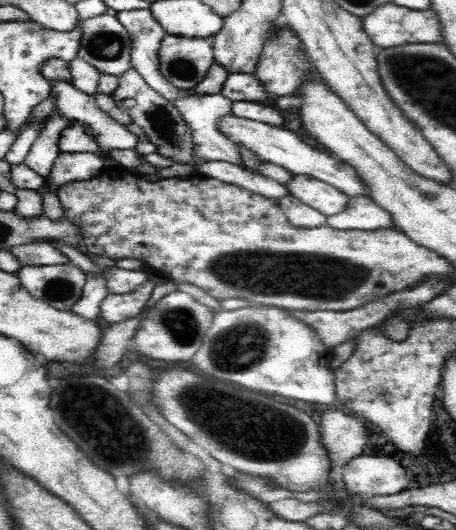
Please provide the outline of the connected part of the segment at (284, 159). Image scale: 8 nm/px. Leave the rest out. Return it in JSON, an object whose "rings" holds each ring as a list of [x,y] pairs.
{"rings":[[[225,115],[218,120],[219,130],[235,144],[250,148],[261,160],[283,168],[293,175],[307,175],[321,182],[330,184],[349,198],[371,198],[366,184],[361,180],[353,166],[347,164],[337,155],[325,153],[311,147],[300,138],[295,130],[277,127],[235,115]]]}

